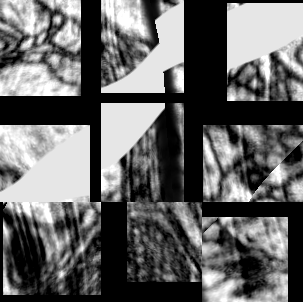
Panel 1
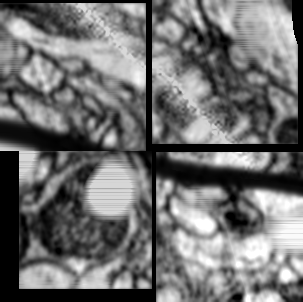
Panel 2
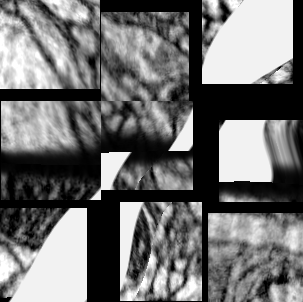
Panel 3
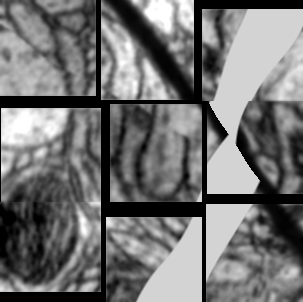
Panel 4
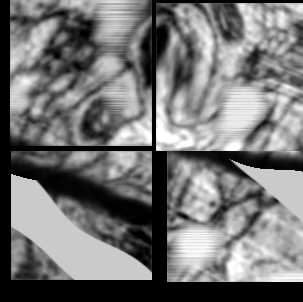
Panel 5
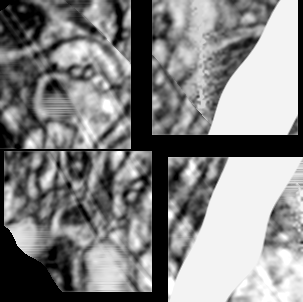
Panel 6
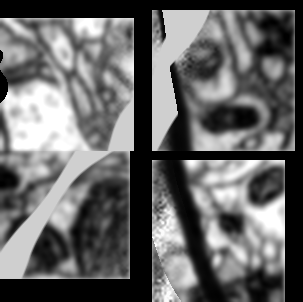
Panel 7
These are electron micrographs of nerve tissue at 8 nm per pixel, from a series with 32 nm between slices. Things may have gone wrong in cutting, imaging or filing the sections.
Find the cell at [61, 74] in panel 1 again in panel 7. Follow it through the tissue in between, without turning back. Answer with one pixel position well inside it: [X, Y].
[56, 41]

